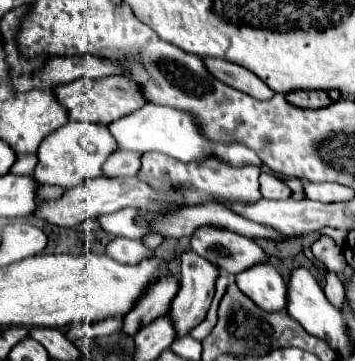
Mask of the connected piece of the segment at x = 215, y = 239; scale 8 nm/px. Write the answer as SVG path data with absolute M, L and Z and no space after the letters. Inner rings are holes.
M198 228L190 246L198 256L210 260L216 268L228 274L238 274L246 268L252 268L254 264L268 262L266 252L262 252L254 240L224 228Z

